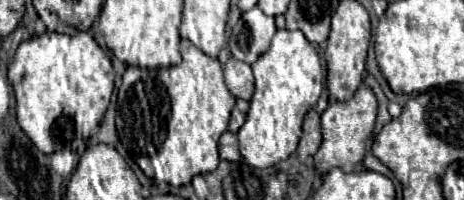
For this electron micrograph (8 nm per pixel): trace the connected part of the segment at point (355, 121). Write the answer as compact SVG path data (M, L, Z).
M361 85L351 101L345 103L329 103L325 113L321 115L321 125L323 125L323 143L319 151L315 153L315 169L317 173L325 175L331 169L339 167L345 173L355 171L355 165L363 161L365 155L365 139L373 133L375 127L375 117L377 117L377 99L373 91L367 85Z

